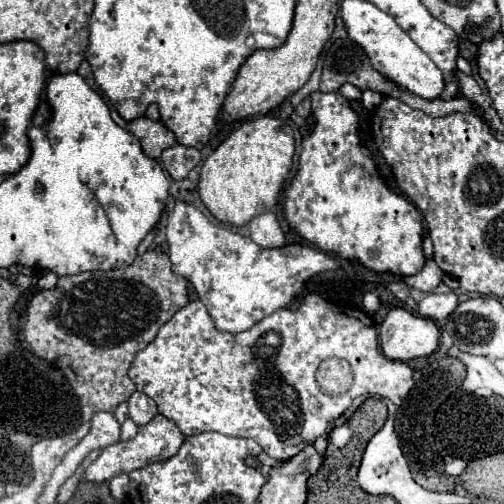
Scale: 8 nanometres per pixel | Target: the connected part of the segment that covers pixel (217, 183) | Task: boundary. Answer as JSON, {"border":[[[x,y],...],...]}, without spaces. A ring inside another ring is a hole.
{"border":[[[260,116],[242,122],[204,160],[198,184],[202,202],[220,222],[244,226],[258,214],[258,210],[264,214],[276,208],[284,182],[292,170],[294,153],[292,128],[280,118]]]}

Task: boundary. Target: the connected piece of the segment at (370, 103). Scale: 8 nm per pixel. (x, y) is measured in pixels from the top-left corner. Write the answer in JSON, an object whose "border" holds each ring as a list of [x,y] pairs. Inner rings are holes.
{"border":[[[364,90],[362,92],[362,104],[366,110],[376,110],[380,100],[382,100],[382,94],[376,90]]]}

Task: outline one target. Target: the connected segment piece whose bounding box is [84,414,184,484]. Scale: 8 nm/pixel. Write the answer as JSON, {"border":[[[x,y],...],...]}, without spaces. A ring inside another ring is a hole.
{"border":[[[156,414],[148,424],[140,426],[138,428],[138,434],[132,438],[132,440],[126,440],[126,442],[116,442],[116,444],[110,444],[102,450],[102,454],[86,468],[86,474],[84,474],[84,480],[86,482],[96,482],[96,484],[102,484],[102,482],[110,482],[114,476],[118,474],[130,474],[132,470],[138,470],[138,468],[144,468],[148,464],[154,464],[154,462],[162,462],[162,460],[168,460],[170,456],[174,456],[178,450],[180,450],[180,444],[184,442],[184,434],[176,428],[176,424],[172,424],[166,416],[162,414]]]}

